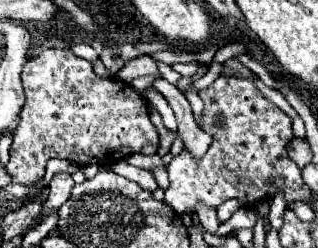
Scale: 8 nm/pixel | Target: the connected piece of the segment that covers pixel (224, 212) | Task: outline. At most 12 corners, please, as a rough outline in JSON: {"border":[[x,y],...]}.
{"border":[[234,199],[222,203],[216,209],[220,223],[224,223],[238,209]]}

